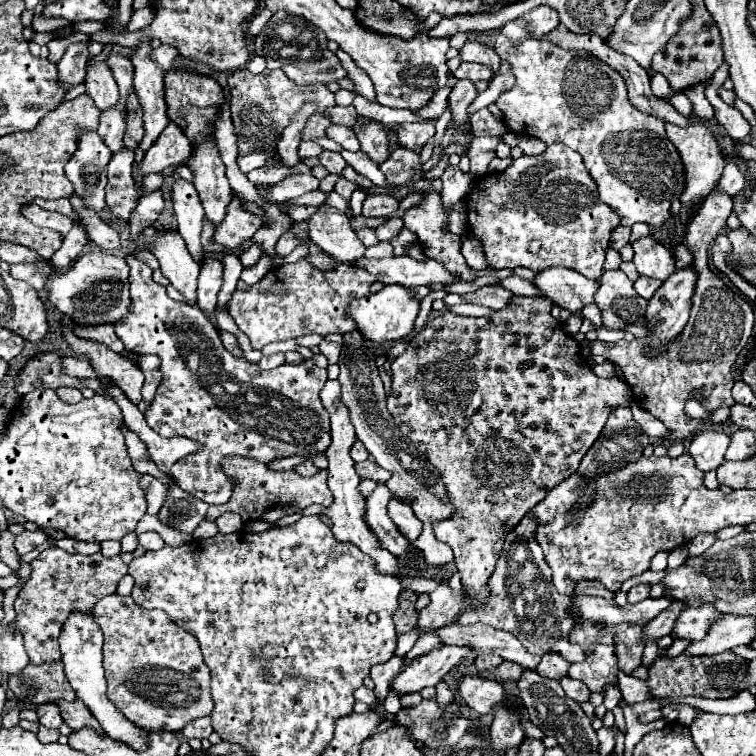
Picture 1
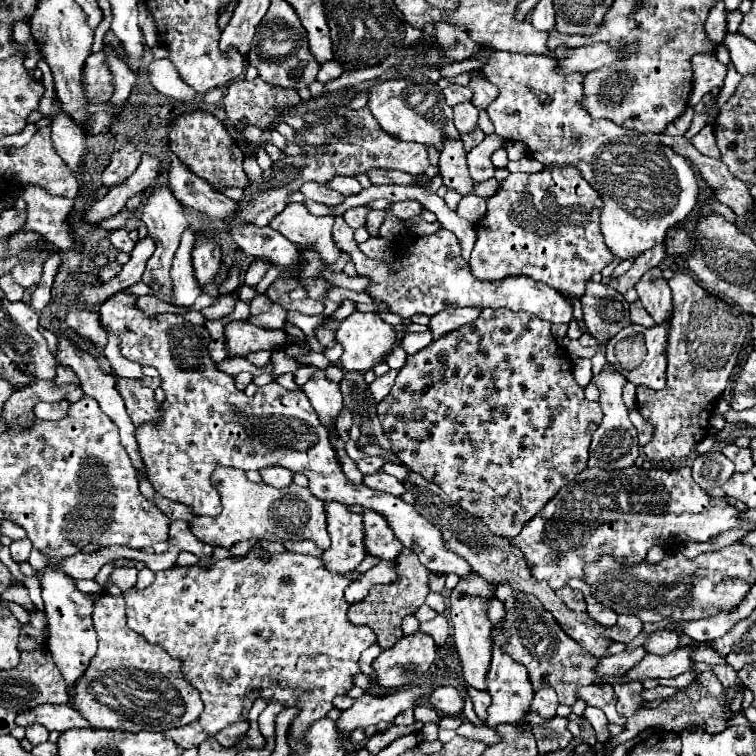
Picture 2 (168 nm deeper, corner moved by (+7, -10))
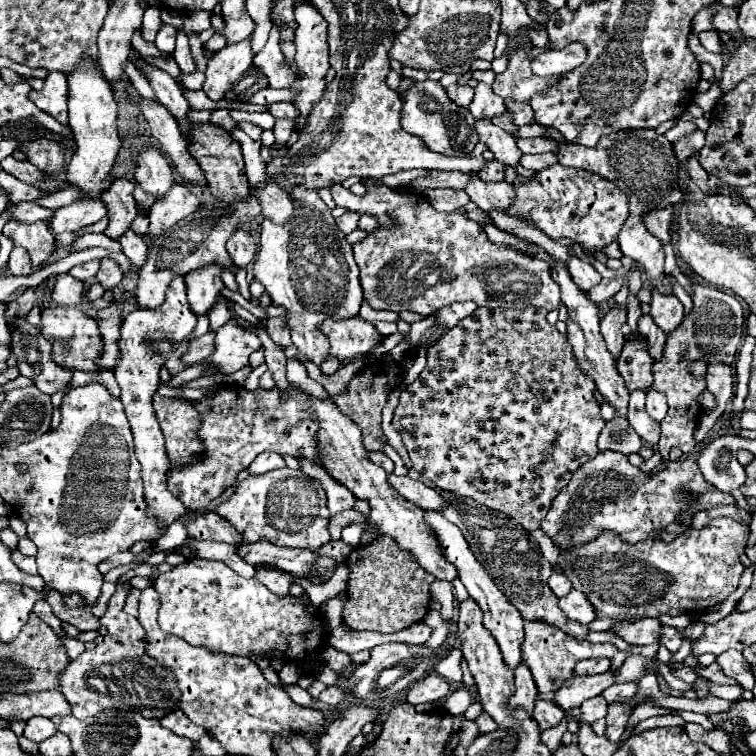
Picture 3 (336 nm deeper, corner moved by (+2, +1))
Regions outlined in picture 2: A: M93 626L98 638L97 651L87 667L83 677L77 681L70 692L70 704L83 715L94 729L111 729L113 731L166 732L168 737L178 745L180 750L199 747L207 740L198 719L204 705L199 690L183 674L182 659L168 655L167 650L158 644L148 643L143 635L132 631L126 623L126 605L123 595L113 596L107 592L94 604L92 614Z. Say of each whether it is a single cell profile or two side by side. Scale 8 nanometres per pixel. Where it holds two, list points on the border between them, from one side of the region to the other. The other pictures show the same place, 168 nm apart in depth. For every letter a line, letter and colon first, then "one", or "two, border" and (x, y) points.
A: two, border (197, 720), (170, 728), (166, 732)

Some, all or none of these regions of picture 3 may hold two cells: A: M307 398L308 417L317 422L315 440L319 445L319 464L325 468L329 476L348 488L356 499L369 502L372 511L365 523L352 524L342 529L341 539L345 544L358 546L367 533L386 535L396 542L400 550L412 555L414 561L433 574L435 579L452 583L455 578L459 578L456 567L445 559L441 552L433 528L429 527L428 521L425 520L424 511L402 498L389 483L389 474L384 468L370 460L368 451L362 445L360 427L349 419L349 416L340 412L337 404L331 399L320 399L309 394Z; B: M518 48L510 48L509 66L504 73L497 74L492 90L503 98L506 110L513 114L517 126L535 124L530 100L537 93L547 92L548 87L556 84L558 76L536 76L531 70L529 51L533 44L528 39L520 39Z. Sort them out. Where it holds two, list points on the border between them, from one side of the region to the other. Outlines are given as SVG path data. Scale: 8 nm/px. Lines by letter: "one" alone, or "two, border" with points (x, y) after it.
A: one
B: one

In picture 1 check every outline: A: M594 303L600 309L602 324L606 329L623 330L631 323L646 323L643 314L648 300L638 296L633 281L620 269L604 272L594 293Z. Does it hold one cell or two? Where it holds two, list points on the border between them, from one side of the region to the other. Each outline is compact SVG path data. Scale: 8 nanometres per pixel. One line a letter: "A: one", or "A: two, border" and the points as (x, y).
A: one

